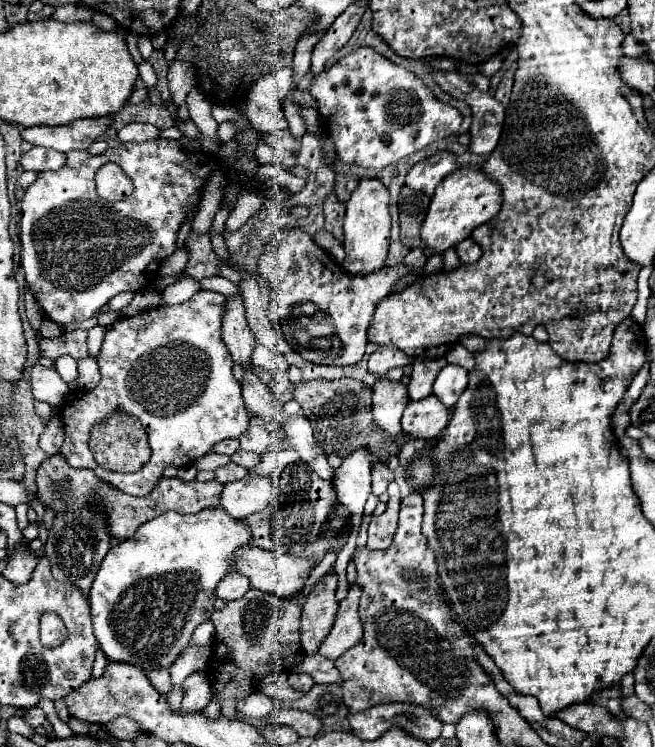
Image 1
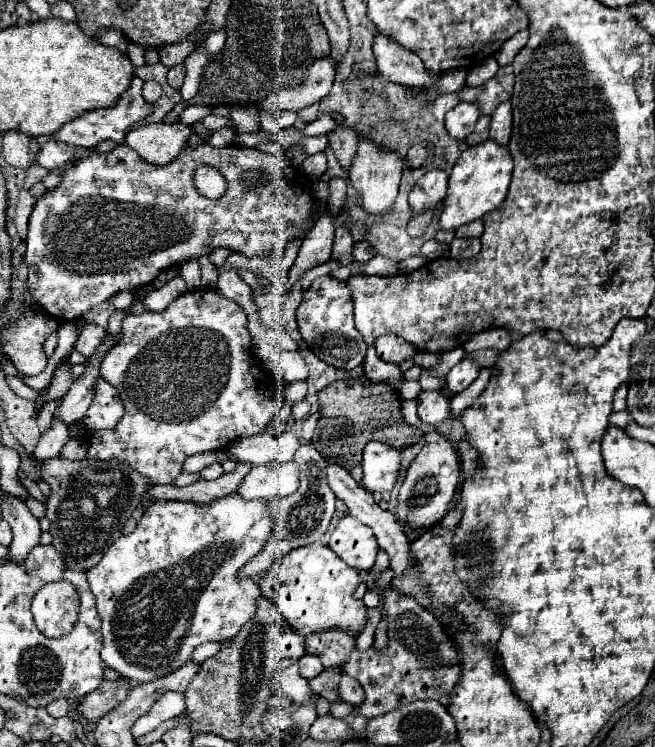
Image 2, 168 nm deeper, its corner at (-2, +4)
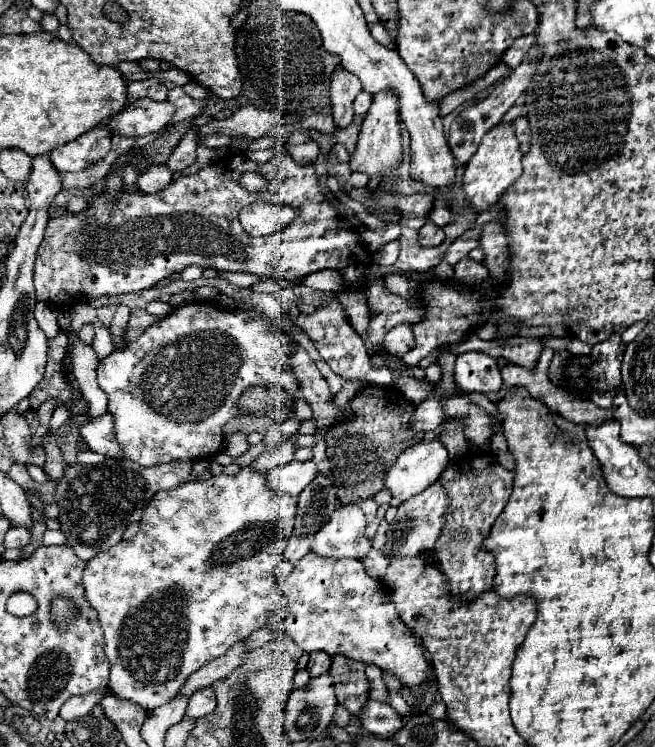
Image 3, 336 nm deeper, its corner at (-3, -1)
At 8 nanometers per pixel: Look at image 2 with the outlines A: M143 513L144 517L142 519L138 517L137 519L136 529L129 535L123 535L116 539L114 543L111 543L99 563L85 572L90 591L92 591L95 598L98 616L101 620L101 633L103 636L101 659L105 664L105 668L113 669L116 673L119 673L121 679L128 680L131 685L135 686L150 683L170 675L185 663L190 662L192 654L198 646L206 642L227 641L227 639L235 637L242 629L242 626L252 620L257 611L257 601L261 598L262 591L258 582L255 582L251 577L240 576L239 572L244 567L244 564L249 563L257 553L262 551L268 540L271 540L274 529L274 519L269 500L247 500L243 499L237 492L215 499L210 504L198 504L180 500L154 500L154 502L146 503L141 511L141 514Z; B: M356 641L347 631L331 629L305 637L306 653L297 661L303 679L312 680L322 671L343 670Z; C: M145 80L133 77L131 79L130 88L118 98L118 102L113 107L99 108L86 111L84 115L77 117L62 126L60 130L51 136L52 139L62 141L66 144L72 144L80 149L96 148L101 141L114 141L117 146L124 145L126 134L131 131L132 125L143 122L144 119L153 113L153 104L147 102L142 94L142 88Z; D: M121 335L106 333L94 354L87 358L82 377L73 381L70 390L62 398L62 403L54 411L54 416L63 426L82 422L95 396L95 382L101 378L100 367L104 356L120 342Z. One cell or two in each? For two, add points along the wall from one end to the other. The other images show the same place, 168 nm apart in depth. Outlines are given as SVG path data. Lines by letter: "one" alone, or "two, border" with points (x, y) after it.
A: one
B: two, border (306, 652), (315, 654), (321, 660), (325, 669)
C: one
D: one

